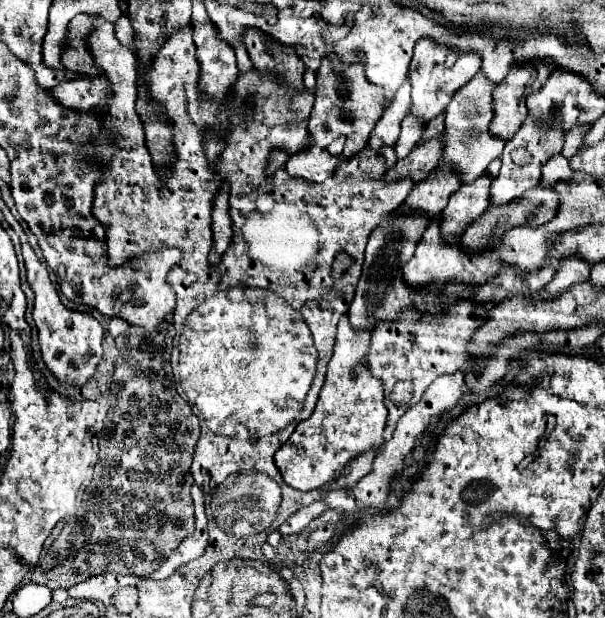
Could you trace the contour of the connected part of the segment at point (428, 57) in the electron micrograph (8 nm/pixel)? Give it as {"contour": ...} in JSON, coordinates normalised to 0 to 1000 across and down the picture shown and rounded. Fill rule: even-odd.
{"contour":[[[696,63],[686,73],[683,95],[676,102],[676,134],[679,134],[679,173],[676,183],[686,186],[696,199],[709,199],[722,186],[736,183],[752,147],[759,147],[795,108],[795,92],[782,86],[752,86],[739,76],[716,70],[712,63]]]}

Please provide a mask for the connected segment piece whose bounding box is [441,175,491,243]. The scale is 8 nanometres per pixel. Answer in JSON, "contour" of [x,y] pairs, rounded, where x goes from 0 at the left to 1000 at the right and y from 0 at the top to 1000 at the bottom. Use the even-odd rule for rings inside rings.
{"contour":[[[795,283],[785,296],[775,303],[759,303],[745,322],[742,332],[736,335],[729,348],[729,383],[739,393],[752,393],[775,361],[785,361],[798,341],[808,335],[808,303],[812,303],[812,286]]]}

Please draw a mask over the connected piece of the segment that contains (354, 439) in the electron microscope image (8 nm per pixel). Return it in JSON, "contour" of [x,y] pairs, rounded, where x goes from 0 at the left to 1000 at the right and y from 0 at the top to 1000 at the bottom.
{"contour":[[[574,510],[560,516],[554,571],[540,591],[537,623],[527,636],[517,672],[494,681],[484,704],[455,733],[455,752],[468,778],[491,794],[517,794],[537,782],[567,769],[580,746],[603,730],[633,717],[633,694],[640,681],[640,662],[633,652],[630,617],[597,587],[607,581],[613,536],[583,536]]]}

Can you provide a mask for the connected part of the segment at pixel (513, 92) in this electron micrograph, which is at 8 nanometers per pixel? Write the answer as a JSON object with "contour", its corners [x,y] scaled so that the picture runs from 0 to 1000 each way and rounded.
{"contour":[[[874,102],[848,108],[848,115],[841,115],[835,134],[815,147],[815,193],[808,199],[808,215],[815,222],[841,228],[858,212],[871,193],[871,154],[894,144],[911,115],[914,108],[898,102]]]}

